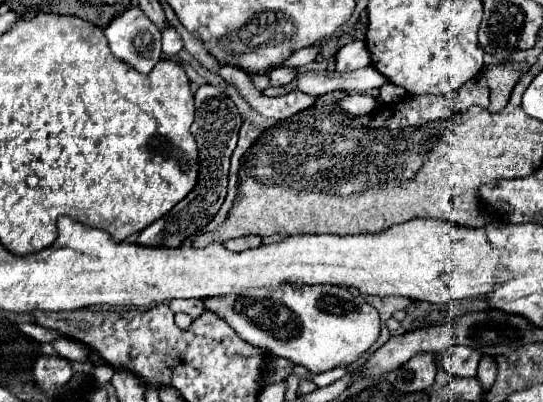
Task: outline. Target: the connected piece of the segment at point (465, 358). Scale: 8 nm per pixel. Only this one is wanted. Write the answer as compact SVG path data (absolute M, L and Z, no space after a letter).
M453 346L443 360L443 366L451 376L475 376L479 360L481 352L467 346Z

